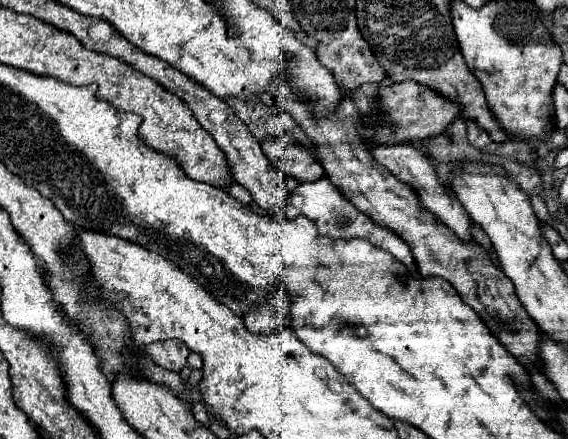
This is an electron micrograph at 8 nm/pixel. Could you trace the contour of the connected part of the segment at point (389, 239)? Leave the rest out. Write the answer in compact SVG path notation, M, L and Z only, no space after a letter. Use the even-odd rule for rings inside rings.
M323 176L323 178L317 180L317 182L303 182L303 184L299 184L297 190L289 194L285 214L287 214L289 218L295 218L297 214L303 214L305 218L309 218L309 220L317 226L317 230L319 230L321 234L331 236L333 240L335 240L335 238L345 238L345 240L347 240L347 238L365 238L365 240L369 240L373 246L391 252L403 266L407 266L409 272L417 274L417 266L415 266L415 262L413 262L413 254L411 254L409 246L407 246L399 236L395 236L393 232L389 232L389 230L385 230L385 228L379 228L367 214L359 212L359 210L349 202L349 198L347 198L335 184L331 184L331 180L329 180L327 176Z

